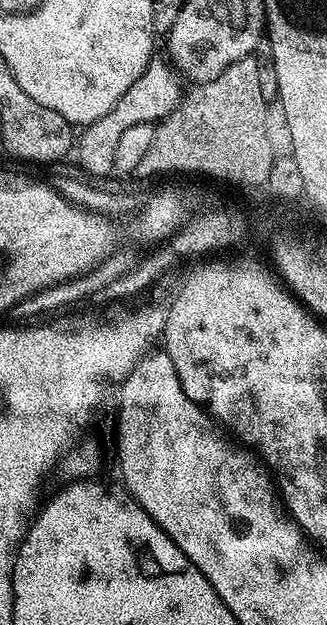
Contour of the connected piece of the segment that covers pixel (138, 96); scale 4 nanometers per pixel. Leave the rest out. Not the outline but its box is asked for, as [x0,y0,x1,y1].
[78,56,186,175]

